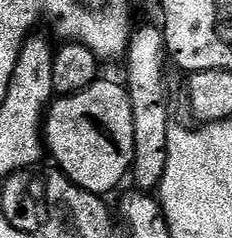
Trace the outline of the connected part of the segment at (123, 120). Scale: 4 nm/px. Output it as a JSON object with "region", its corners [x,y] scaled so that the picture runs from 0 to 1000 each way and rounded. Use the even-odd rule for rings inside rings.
{"region":[[[435,324],[341,391],[233,412],[194,487],[185,580],[207,647],[228,647],[224,681],[297,756],[392,811],[440,828],[466,824],[466,803],[496,798],[534,752],[543,765],[573,697],[582,475],[565,475],[556,378],[517,345],[483,349],[478,336]]]}

